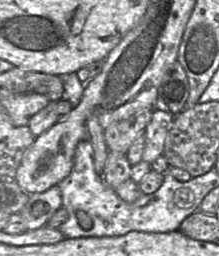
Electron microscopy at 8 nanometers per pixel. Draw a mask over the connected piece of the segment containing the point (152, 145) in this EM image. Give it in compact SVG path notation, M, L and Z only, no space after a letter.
M154 109L152 118L145 128L145 147L142 161L151 163L163 155L164 144L168 132L174 122L175 115L170 112Z

